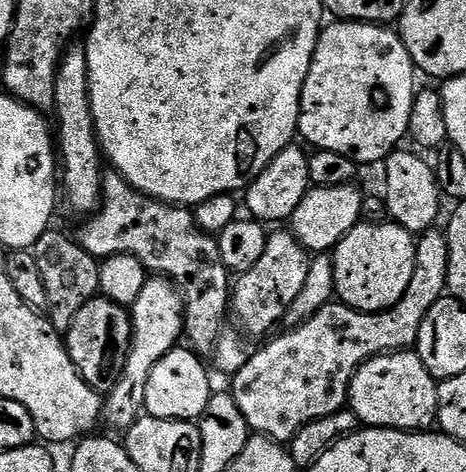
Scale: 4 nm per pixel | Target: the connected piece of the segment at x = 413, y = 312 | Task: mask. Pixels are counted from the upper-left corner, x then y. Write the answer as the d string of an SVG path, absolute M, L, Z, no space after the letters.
M431 228L417 235L414 247L416 264L412 280L408 280L404 296L400 296L394 306L374 314L364 314L341 300L332 300L310 318L286 328L290 330L283 334L275 333L267 346L260 347L255 354L253 351L247 357L245 364L232 376L232 393L236 408L240 408L240 413L255 435L271 442L288 444L304 424L347 409L352 376L369 358L375 358L378 354L392 354L395 350L408 350L417 343L420 324L424 324L428 308L432 308L432 304L436 304L436 300L447 293L448 240L441 229Z

